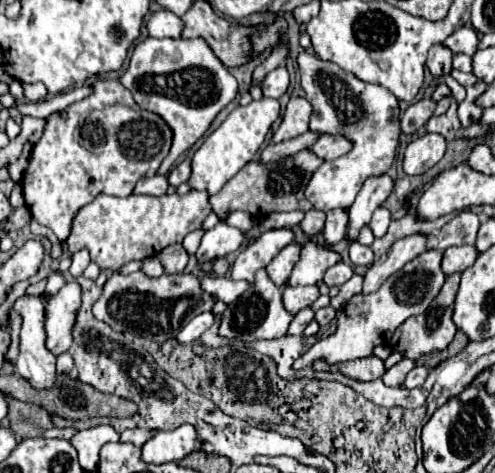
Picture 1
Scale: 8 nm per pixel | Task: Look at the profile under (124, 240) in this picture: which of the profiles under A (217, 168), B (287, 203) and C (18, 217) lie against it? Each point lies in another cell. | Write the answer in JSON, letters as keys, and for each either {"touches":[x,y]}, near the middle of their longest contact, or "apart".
{"A":{"touches":[201,190]},"B":{"touches":[210,204]},"C":"apart"}

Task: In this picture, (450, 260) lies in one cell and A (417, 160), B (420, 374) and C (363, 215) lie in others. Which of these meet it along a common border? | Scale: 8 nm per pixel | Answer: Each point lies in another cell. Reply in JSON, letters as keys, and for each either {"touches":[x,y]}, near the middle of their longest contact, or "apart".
{"A":"apart","B":"apart","C":"apart"}

